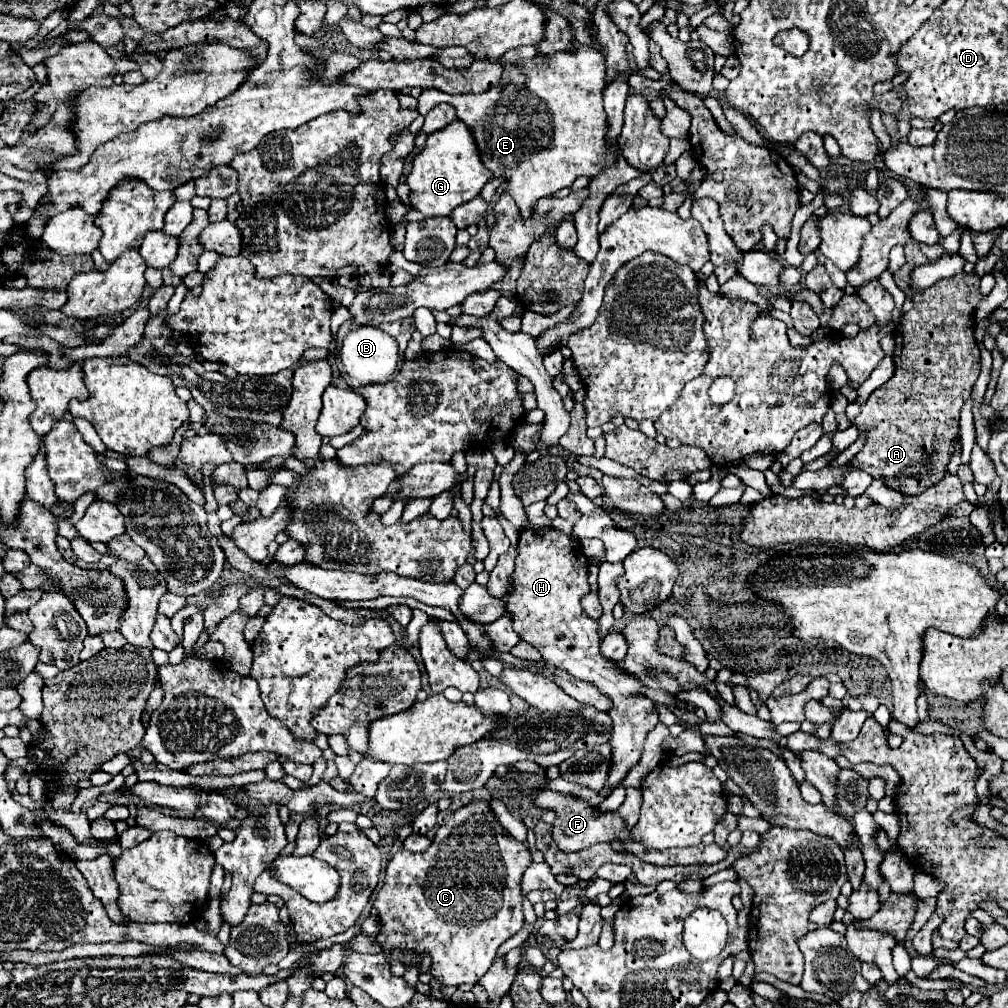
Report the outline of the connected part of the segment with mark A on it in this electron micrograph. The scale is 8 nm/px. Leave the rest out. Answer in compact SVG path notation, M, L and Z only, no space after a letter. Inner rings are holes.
M915 240L905 244L905 264L893 272L895 284L913 300L913 308L905 312L893 332L895 338L895 374L875 390L861 406L859 416L851 422L859 432L865 432L865 446L841 468L821 468L817 472L801 472L793 486L799 490L813 488L825 492L831 486L841 486L849 468L859 468L877 480L883 480L895 492L915 496L937 484L947 472L947 464L955 452L959 438L959 414L971 388L979 376L979 346L973 338L973 312L981 300L977 272L951 276L927 288L919 296L907 292L907 276L911 268L927 264L927 256Z

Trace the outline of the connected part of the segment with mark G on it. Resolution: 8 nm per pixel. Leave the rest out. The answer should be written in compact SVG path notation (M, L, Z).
M455 120L451 126L429 134L425 150L413 160L413 170L407 176L407 186L411 188L409 202L425 218L449 216L459 204L479 196L481 188L489 180L491 172L487 172L487 168L481 164L469 128L461 120Z

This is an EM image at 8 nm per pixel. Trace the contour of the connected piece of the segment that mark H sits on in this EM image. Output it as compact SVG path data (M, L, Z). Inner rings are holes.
M527 524L519 532L517 552L515 572L511 574L511 592L507 592L507 598L501 598L507 614L513 616L513 630L521 640L533 644L549 666L563 668L571 676L597 686L615 704L609 712L613 720L613 734L609 740L613 748L613 766L603 788L613 790L623 782L629 768L639 762L645 736L659 722L653 712L653 702L643 696L633 696L631 692L637 692L643 684L627 672L615 668L615 662L605 660L599 652L601 640L597 634L597 622L591 620L579 604L579 600L591 592L587 582L589 560L583 554L581 542L551 526Z

